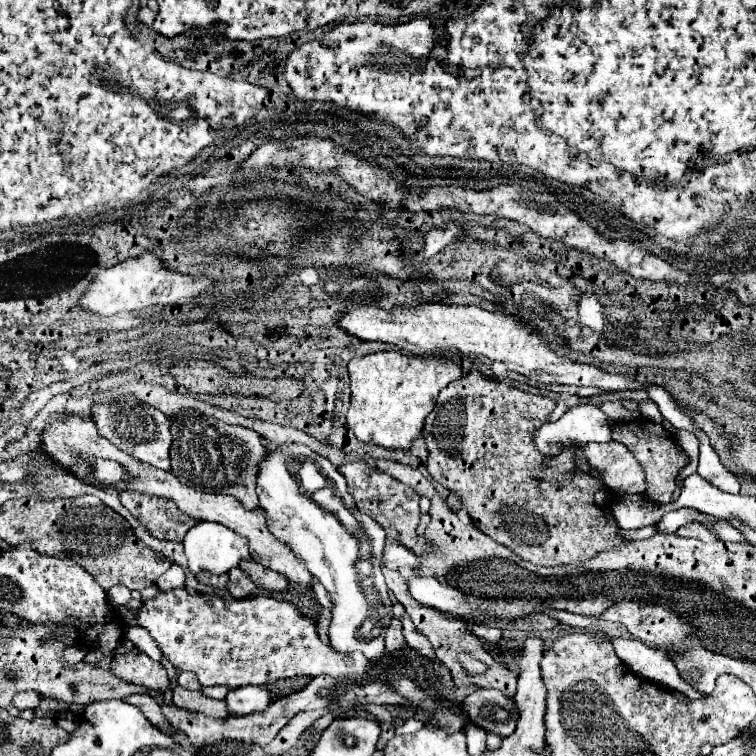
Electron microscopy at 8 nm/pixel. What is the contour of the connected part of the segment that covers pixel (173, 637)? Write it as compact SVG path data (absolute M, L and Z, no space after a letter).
M176 588L142 602L134 614L134 624L124 622L124 630L130 626L146 628L158 642L162 656L182 672L194 672L202 686L264 686L282 678L316 678L320 674L334 678L350 674L362 676L372 664L372 660L360 652L334 652L318 638L316 624L310 616L300 614L290 602L264 594L224 600L216 594L188 594L186 588Z

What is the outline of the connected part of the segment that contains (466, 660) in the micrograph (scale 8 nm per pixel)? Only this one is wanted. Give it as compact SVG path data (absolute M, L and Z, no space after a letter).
M462 652L460 654L460 662L464 664L464 668L470 672L470 674L480 674L480 672L484 672L486 670L486 666L482 664L482 662L478 662L478 660L474 660L470 654L466 654L466 652Z

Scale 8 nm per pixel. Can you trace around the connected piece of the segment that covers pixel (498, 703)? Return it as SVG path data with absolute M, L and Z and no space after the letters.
M474 690L462 704L462 710L470 720L486 732L498 734L502 738L510 736L516 730L518 708L516 702L500 690Z

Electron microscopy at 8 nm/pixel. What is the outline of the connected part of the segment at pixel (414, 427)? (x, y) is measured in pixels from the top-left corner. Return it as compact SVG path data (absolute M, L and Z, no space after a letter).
M382 350L348 362L350 372L350 410L348 426L360 442L374 442L388 450L408 450L412 440L422 434L424 418L432 412L438 392L462 376L456 360L432 360Z

